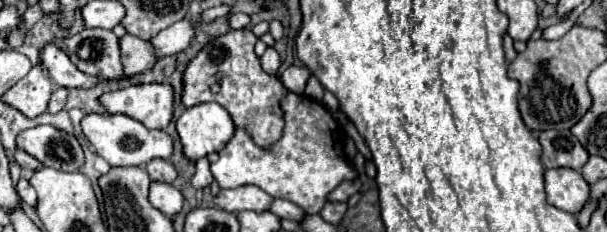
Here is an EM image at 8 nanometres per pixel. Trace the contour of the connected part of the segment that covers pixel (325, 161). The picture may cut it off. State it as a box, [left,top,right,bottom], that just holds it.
[210,90,356,214]

